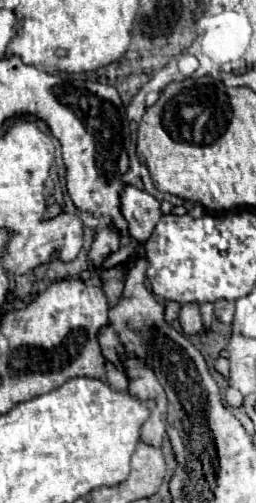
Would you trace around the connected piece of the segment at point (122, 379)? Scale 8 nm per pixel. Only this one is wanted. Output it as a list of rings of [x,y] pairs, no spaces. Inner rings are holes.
[[[106,360],[106,380],[110,382],[110,386],[114,390],[126,390],[128,388],[128,376],[122,370],[118,370],[114,364],[110,364],[108,360]]]

